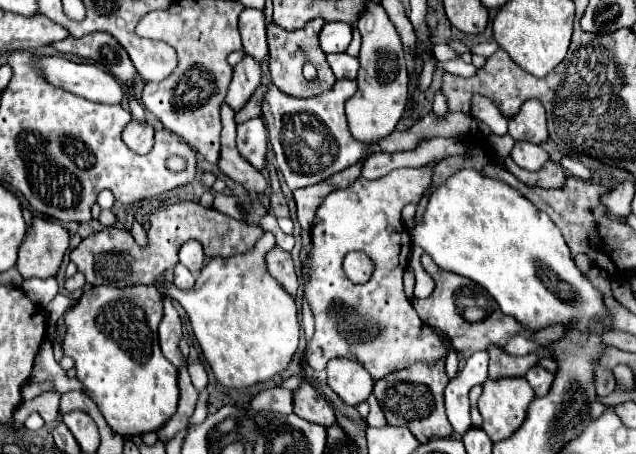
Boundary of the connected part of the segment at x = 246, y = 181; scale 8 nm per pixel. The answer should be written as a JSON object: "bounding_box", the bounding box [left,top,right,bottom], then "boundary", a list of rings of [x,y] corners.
{"bounding_box":[217,103,267,193],"boundary":[[[223,103],[221,121],[223,121],[223,131],[221,131],[221,153],[219,153],[217,169],[229,179],[241,183],[247,191],[263,193],[267,189],[265,177],[251,163],[247,163],[247,159],[243,159],[237,151],[235,113],[231,111],[231,107],[227,107],[227,103]]]}

